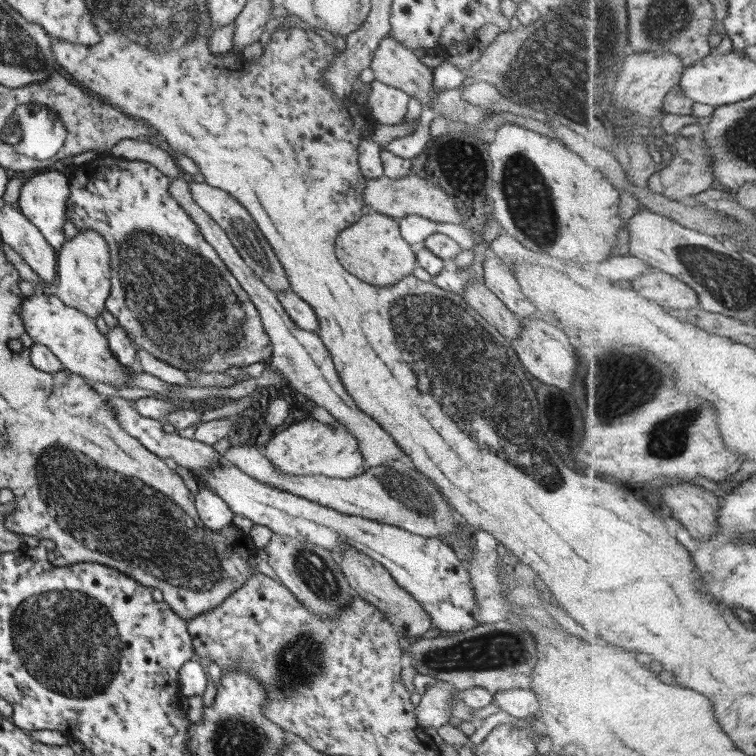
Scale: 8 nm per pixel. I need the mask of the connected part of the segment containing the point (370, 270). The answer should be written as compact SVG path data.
M378 212L362 215L354 224L341 230L335 242L335 255L340 265L356 278L374 286L390 286L413 275L417 262L415 250L402 238L399 221Z

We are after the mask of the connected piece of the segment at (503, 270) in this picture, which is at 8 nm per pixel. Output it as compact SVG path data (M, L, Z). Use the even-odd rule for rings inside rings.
M490 254L484 263L485 285L519 318L536 315L532 303L521 291L512 267L502 258Z

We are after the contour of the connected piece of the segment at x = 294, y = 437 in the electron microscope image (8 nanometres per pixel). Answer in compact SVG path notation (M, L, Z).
M308 418L274 434L262 449L267 459L283 474L294 476L322 475L332 478L352 478L366 469L365 459L359 451L358 441L347 426L337 420L335 427Z

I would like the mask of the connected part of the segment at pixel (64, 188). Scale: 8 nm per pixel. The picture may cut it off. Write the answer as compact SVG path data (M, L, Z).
M61 171L46 172L31 177L20 189L20 196L16 206L40 232L45 239L55 248L56 251L61 249L65 243L64 228L65 214L67 210L68 198L70 198L70 187L67 176Z

